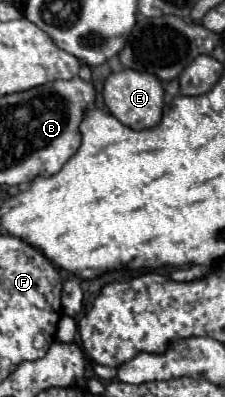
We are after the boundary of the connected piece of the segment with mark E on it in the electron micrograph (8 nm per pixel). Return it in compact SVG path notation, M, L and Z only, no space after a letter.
M121 70L113 72L105 80L103 98L109 108L109 112L121 120L125 126L131 126L133 130L151 128L161 122L163 112L163 84L159 78L153 78L153 74L137 74L137 70Z

